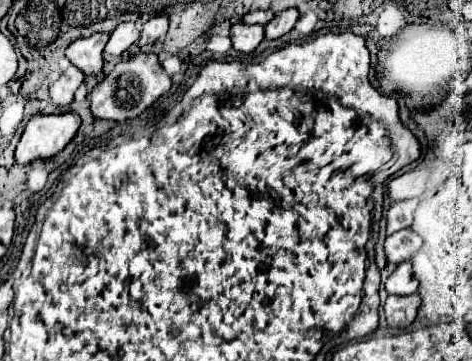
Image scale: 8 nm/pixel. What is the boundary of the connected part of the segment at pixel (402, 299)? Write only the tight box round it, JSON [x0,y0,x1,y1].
[384,294,420,328]

